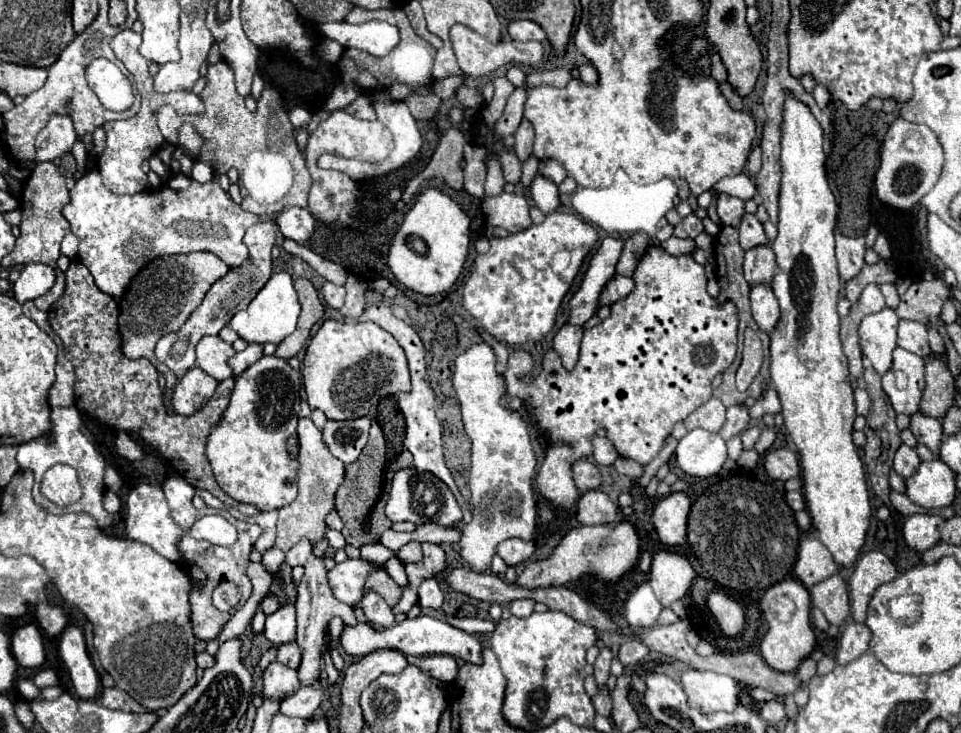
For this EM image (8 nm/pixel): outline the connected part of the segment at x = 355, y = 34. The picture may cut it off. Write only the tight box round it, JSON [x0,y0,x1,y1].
[318,21,400,57]

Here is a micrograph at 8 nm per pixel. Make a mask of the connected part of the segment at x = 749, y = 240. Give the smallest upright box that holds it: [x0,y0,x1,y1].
[738,213,768,249]

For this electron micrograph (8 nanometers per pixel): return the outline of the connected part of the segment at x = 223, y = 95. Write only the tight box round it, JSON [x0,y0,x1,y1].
[158,61,312,217]

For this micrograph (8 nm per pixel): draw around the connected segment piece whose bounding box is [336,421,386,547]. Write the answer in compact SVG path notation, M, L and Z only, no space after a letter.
M374 421L372 429L370 429L370 439L368 445L364 447L360 459L356 459L354 463L346 465L346 481L342 483L338 495L336 495L336 511L342 517L344 523L344 539L348 545L354 547L362 547L362 545L372 545L380 541L380 535L372 535L366 533L366 521L370 517L370 511L380 495L380 485L382 485L382 469L384 469L384 461L386 461L386 441L382 435L380 425Z

